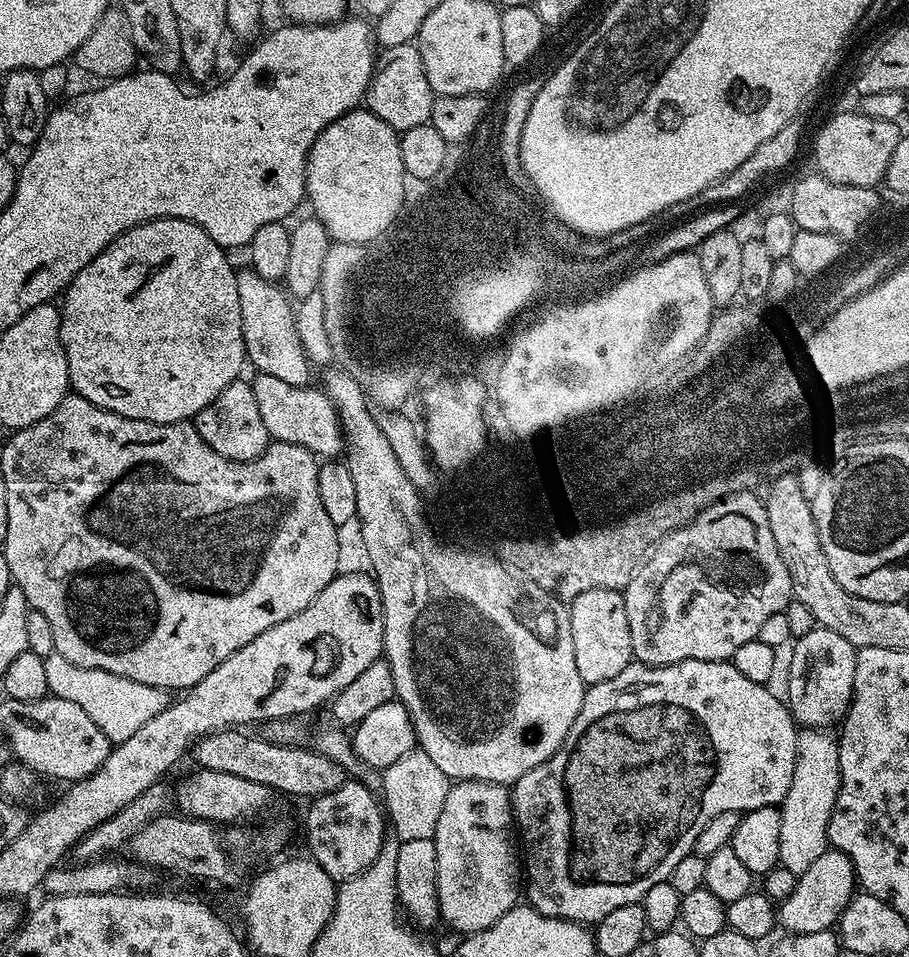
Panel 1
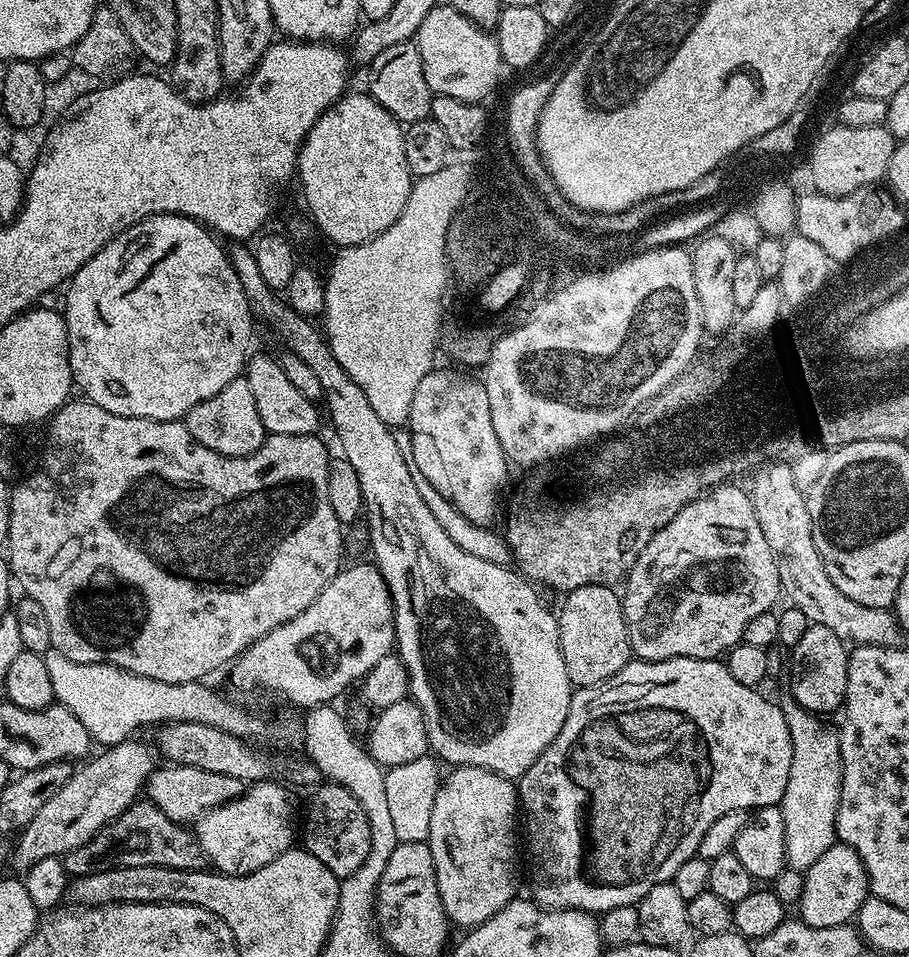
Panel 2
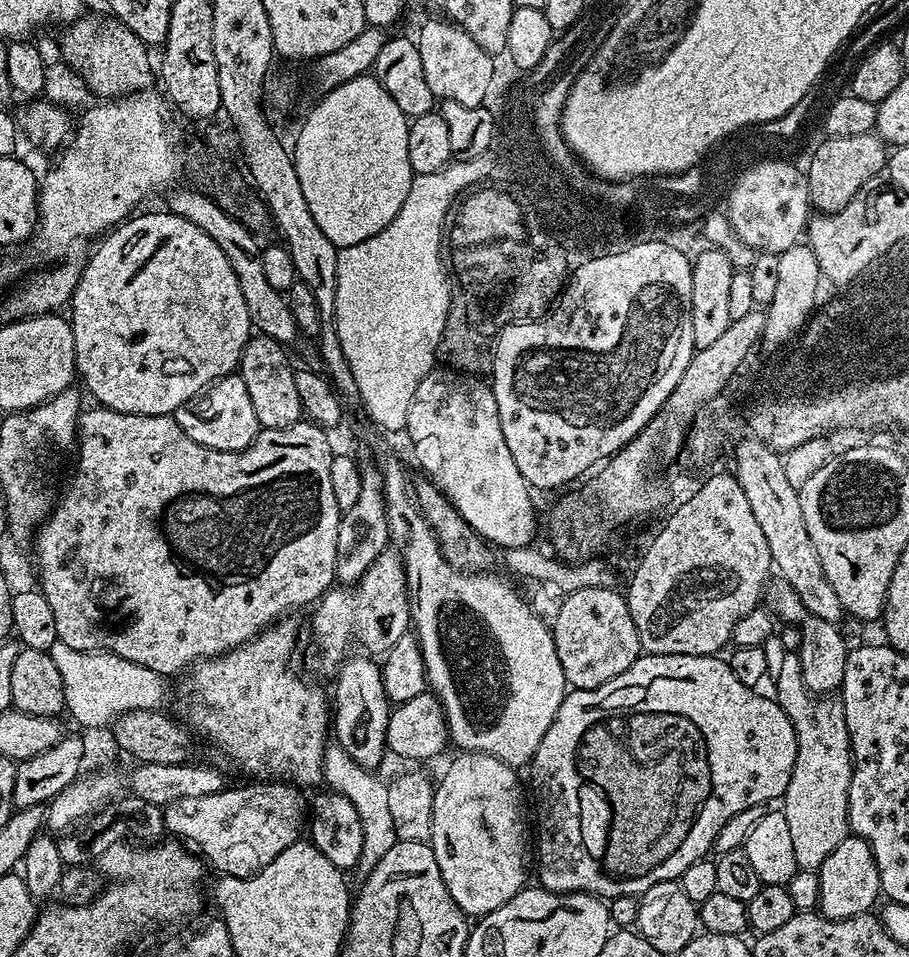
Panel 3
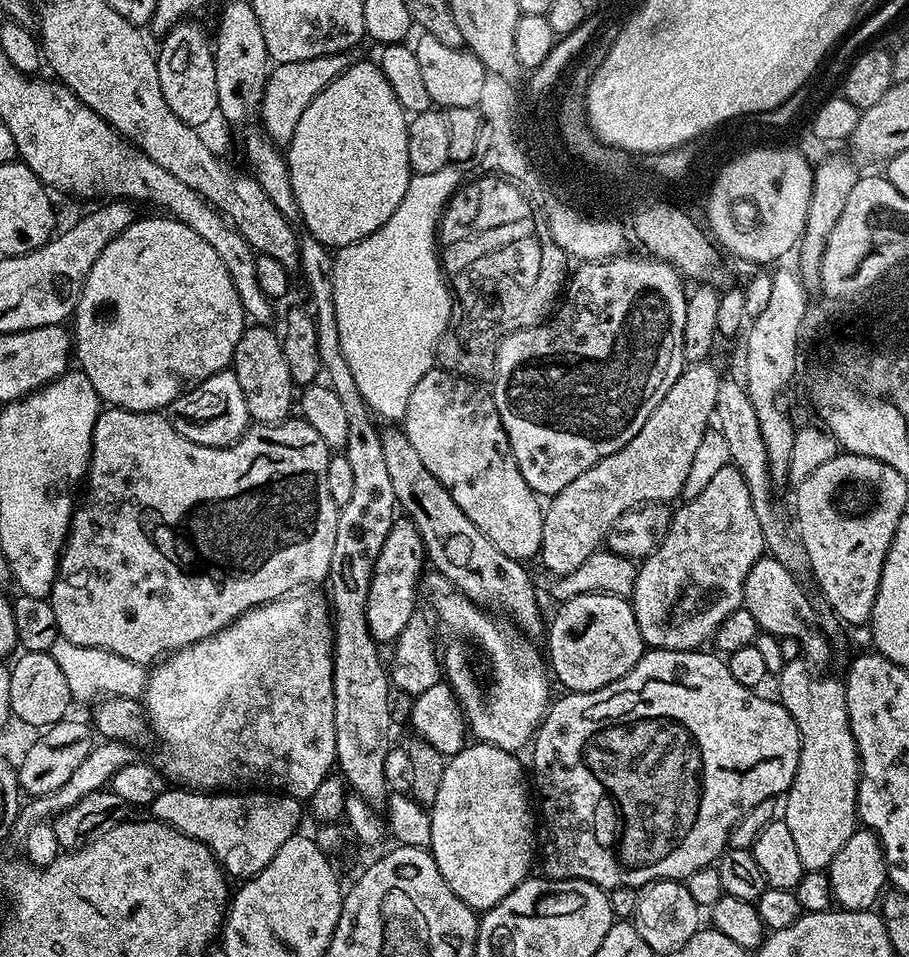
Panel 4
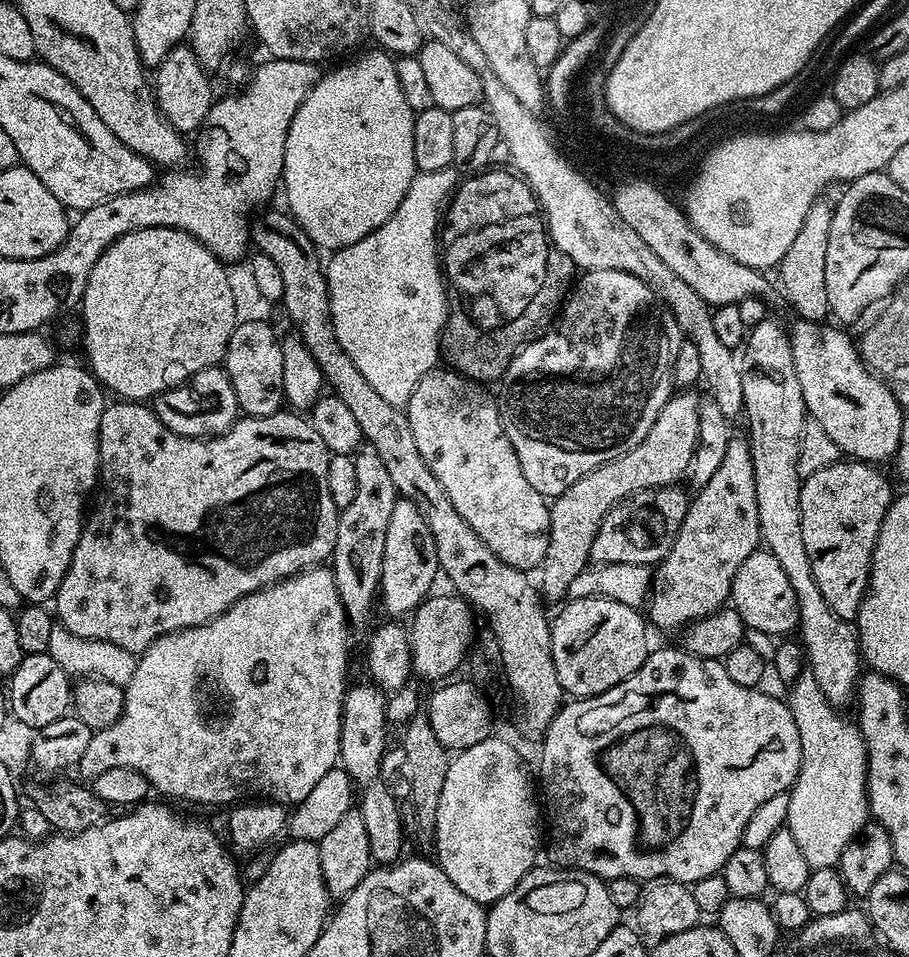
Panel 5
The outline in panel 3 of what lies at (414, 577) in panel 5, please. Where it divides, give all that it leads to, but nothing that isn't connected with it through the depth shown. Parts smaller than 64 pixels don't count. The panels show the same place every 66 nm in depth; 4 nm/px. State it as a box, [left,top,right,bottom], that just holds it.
[312,550,412,674]

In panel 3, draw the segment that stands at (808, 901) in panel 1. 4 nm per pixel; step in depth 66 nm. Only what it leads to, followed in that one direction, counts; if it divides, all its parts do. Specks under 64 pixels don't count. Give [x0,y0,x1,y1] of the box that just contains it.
[818,834,882,920]

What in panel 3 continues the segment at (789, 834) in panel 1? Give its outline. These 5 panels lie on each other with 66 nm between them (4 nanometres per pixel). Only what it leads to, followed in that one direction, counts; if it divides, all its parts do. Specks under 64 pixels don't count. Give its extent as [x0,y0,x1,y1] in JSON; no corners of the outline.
[774,652,852,872]

